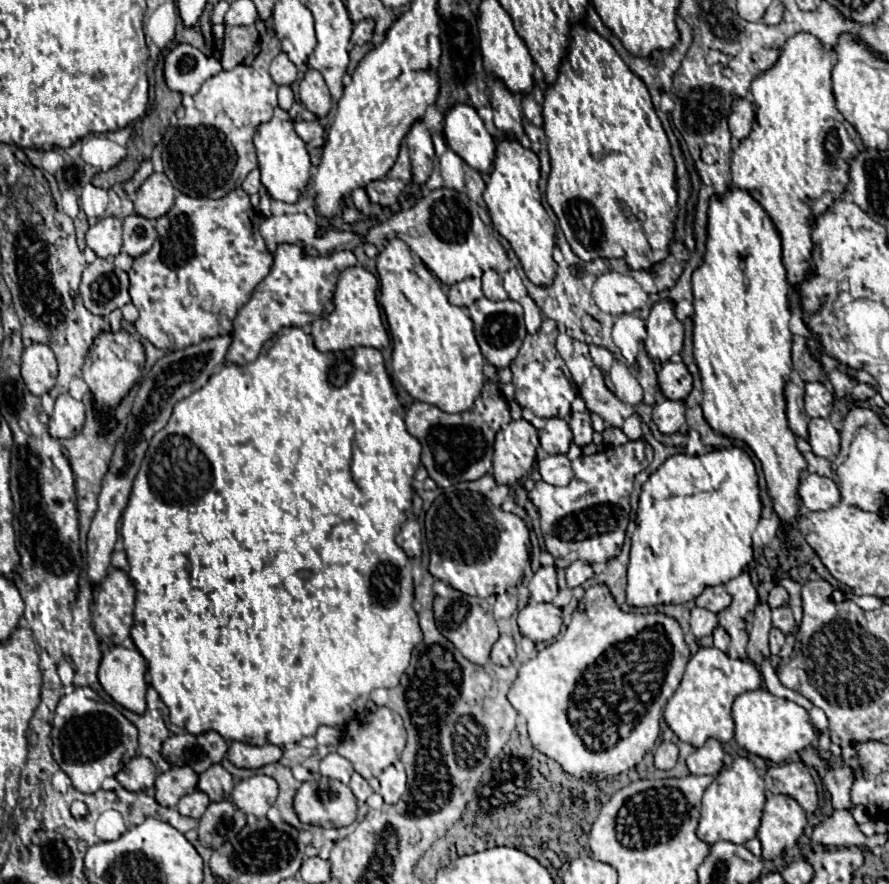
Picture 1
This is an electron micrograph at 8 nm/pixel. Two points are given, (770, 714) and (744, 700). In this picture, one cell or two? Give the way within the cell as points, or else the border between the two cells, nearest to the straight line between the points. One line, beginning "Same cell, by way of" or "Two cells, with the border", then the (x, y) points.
Same cell, by way of (745, 712)

